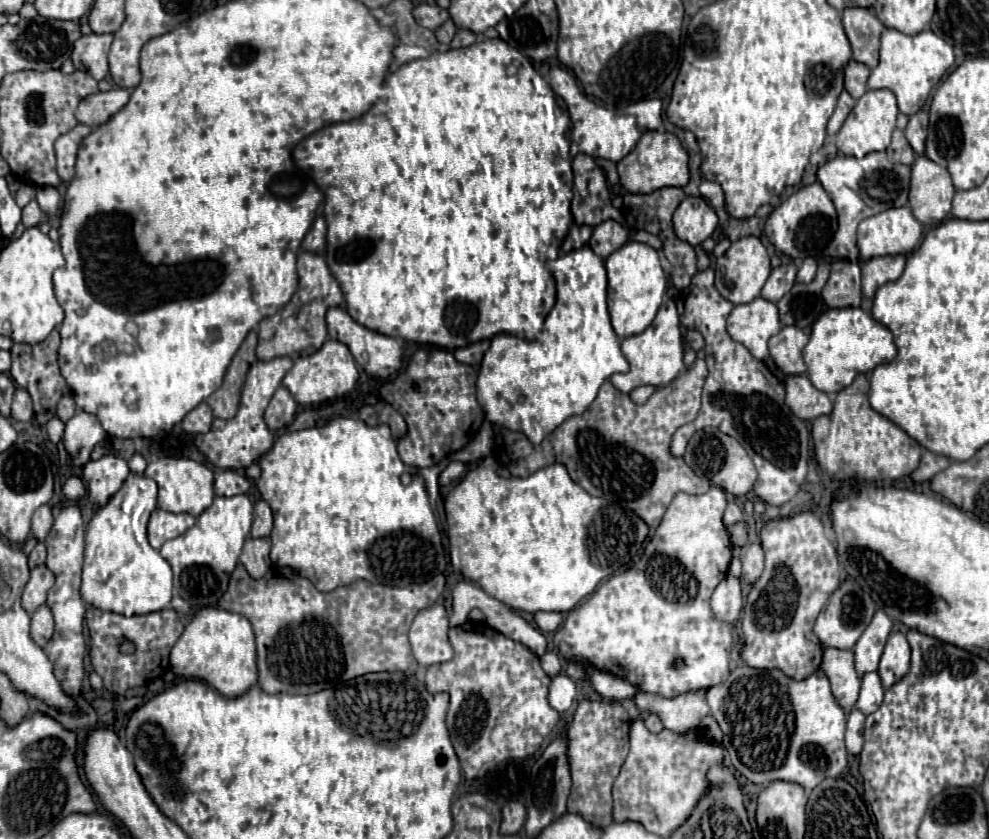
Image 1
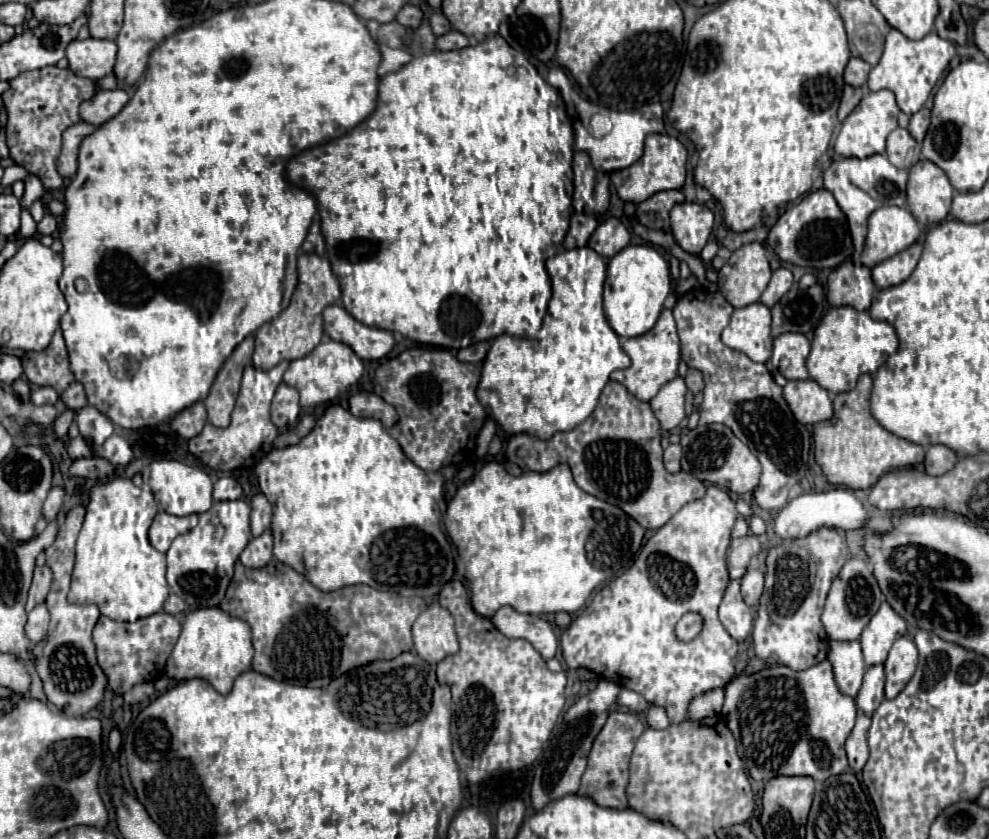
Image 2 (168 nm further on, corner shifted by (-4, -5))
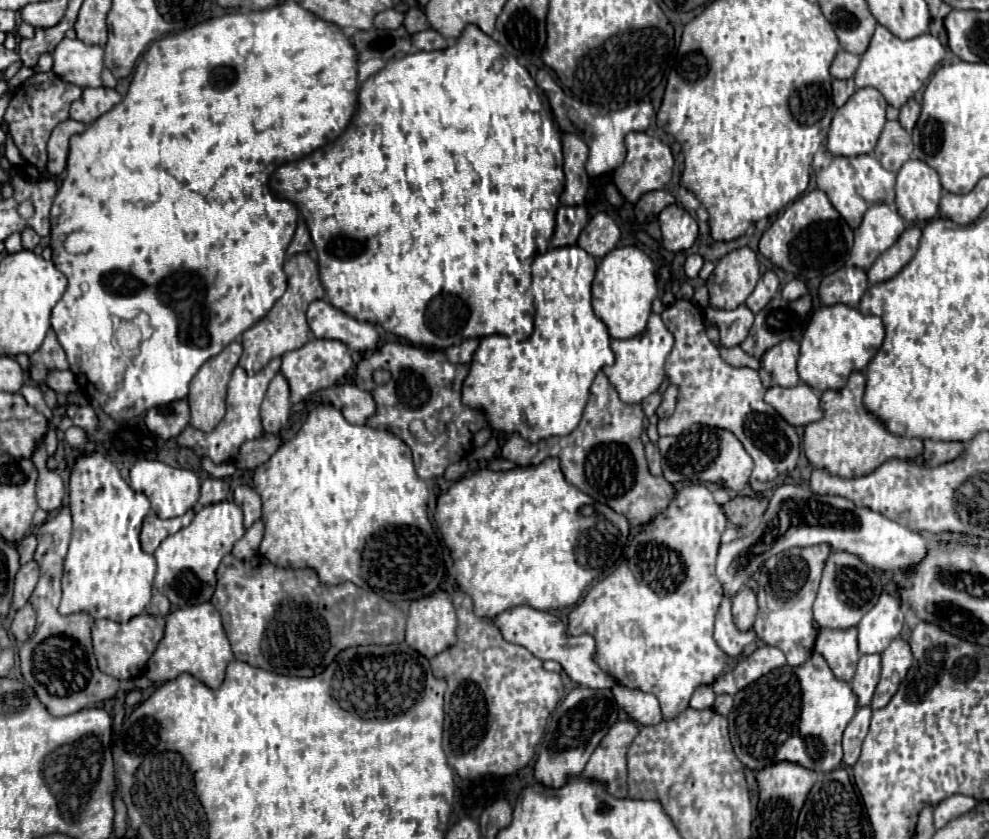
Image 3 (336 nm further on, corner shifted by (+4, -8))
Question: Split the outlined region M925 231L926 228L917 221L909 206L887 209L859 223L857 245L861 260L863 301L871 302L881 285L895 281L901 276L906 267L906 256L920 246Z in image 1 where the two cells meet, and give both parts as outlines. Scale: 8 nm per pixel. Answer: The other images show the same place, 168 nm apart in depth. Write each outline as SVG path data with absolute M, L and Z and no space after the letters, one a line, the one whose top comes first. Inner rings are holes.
M909 206L887 209L882 213L867 217L858 225L857 245L861 263L879 256L900 256L914 252L925 234L926 228L917 221Z
M906 254L900 256L879 256L861 263L861 292L865 302L871 302L877 289L898 279L906 267Z

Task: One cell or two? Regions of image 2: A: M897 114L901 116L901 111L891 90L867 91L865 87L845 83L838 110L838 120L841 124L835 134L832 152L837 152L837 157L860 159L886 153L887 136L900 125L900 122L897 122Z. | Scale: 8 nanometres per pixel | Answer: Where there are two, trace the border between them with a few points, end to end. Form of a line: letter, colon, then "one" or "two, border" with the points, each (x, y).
A: two, border (867, 91), (844, 118), (842, 123)

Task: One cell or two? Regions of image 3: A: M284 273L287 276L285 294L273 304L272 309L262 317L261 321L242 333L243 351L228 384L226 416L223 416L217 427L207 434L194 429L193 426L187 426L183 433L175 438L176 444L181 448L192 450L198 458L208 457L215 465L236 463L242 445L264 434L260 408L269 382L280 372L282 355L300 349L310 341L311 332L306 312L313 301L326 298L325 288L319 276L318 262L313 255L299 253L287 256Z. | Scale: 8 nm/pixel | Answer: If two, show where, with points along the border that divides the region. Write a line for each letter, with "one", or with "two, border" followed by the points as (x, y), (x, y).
A: two, border (281, 358), (279, 356), (274, 357), (252, 374), (238, 366)

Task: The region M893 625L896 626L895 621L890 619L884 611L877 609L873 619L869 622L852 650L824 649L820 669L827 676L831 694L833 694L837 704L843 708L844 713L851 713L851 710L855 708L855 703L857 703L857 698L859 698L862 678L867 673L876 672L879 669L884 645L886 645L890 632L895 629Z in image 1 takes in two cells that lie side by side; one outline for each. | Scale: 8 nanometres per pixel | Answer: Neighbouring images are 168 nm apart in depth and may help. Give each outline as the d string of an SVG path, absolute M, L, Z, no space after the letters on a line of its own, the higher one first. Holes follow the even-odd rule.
M876 610L873 619L861 634L857 644L853 646L854 666L858 677L876 672L886 645L888 635L896 626L884 611Z
M824 649L820 665L830 684L831 694L844 713L855 708L862 678L858 677L852 650Z

